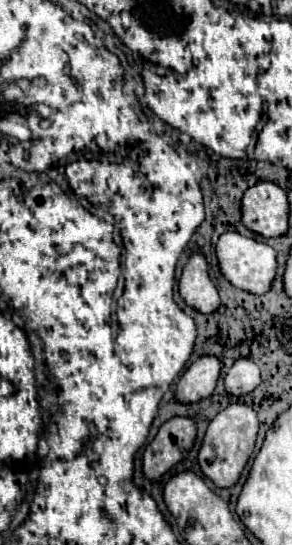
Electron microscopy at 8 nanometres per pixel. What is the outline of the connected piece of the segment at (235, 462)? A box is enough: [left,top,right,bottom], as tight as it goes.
[198,404,260,488]

